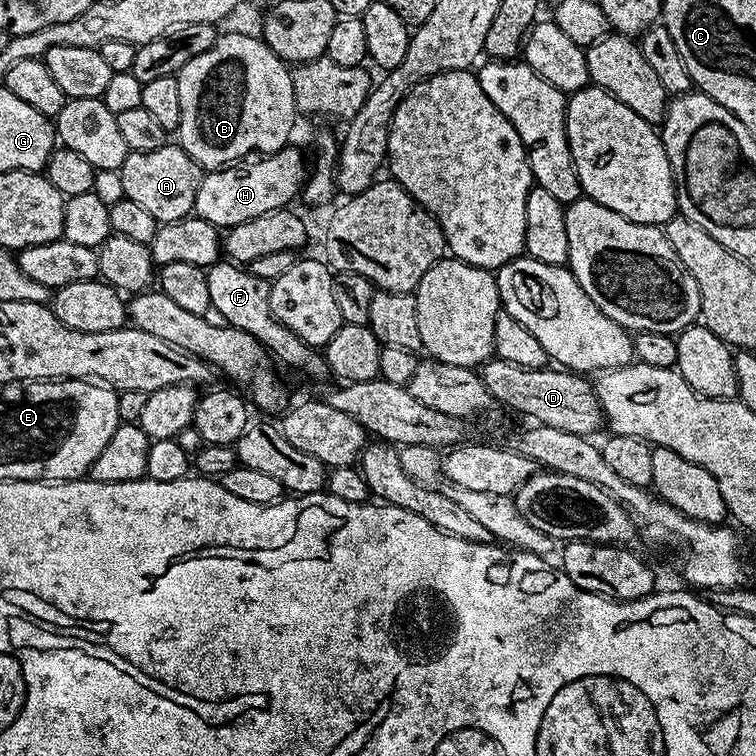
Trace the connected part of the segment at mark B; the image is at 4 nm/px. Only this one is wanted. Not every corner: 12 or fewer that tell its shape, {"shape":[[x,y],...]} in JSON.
{"shape":[[217,35],[175,75],[201,169],[271,154],[298,113],[259,35]]}

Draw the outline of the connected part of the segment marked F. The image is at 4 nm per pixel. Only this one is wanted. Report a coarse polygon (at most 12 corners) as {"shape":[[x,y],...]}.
{"shape":[[235,262],[206,271],[211,308],[288,368],[324,357],[270,310],[269,281]]}

